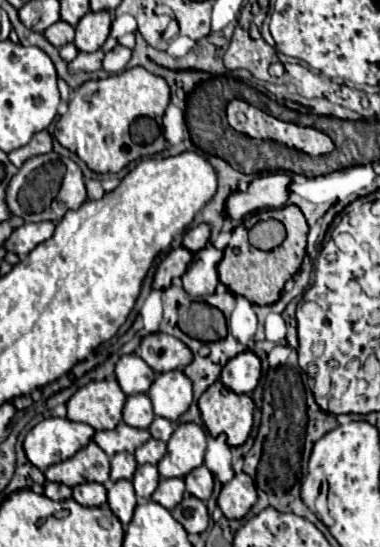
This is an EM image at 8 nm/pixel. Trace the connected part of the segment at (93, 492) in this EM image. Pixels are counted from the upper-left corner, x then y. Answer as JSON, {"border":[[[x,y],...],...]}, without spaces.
{"border":[[[86,482],[74,486],[74,500],[82,506],[102,506],[106,504],[106,486],[98,482]]]}

